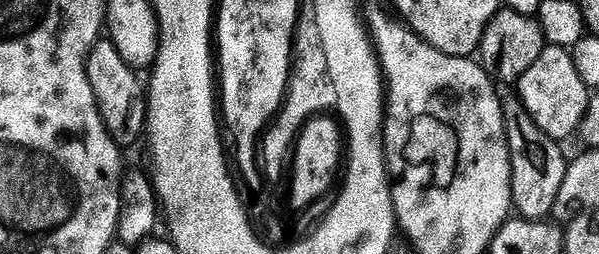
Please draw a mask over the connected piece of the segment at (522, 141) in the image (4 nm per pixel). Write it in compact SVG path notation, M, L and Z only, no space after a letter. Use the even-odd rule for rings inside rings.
M518 96L503 99L503 120L506 121L507 144L510 147L512 208L520 218L531 222L546 220L553 213L563 185L568 158L565 159L562 146L556 140L539 130Z

